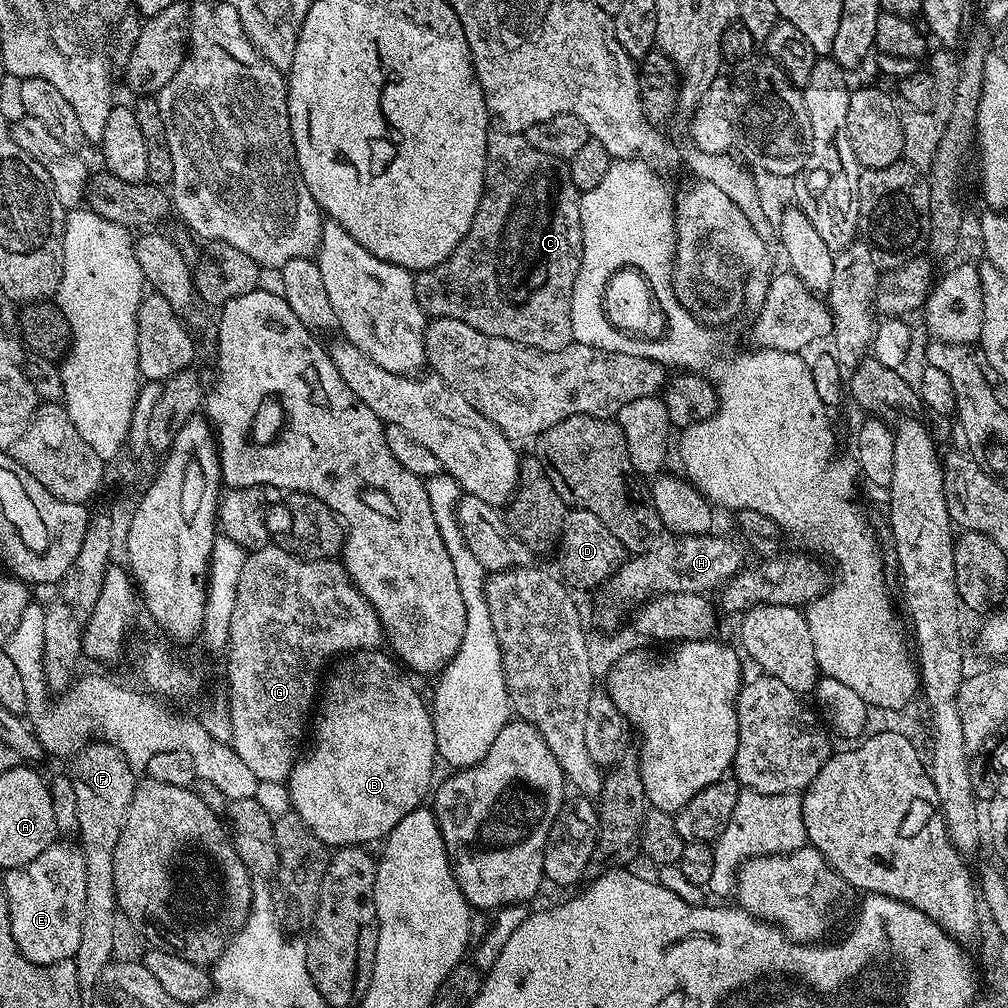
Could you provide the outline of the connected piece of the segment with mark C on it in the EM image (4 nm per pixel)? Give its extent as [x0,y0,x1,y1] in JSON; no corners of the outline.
[415,130,584,352]

